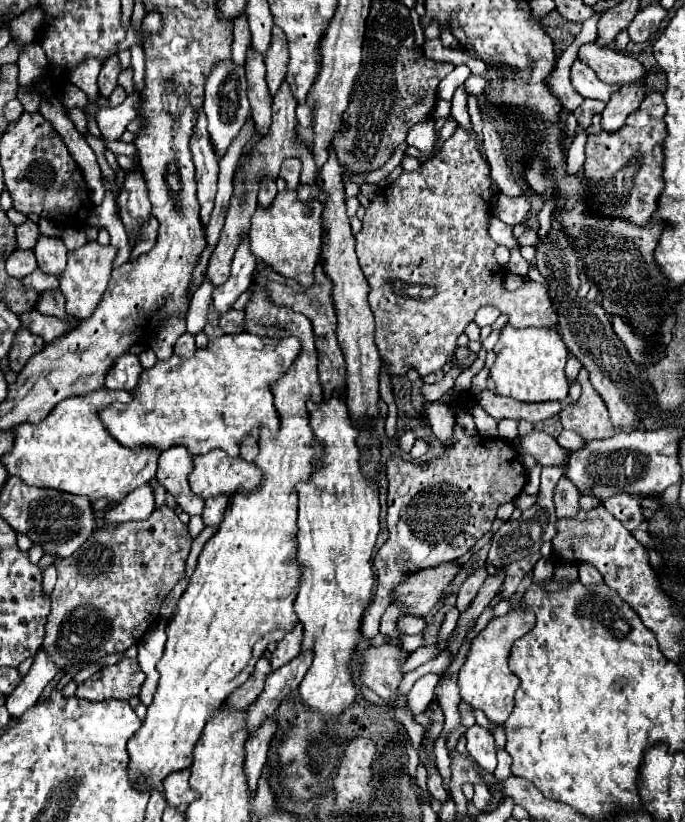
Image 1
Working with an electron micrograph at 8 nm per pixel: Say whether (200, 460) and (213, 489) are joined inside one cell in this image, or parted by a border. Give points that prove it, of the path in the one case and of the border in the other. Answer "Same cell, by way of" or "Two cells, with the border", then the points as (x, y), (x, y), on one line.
Same cell, by way of (210, 468), (214, 488)

